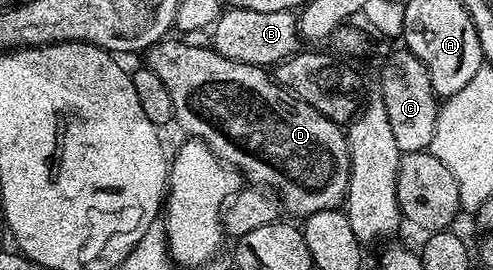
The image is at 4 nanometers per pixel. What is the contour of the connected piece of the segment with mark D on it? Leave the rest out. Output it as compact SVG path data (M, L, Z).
M163 40L145 51L144 59L146 58L146 62L144 62L144 66L145 69L156 72L156 76L160 76L160 80L164 80L164 88L168 88L168 96L172 96L172 108L174 109L173 121L178 123L178 129L183 135L200 141L208 149L213 150L221 162L226 163L227 166L234 167L247 183L273 192L281 203L281 209L286 214L287 212L290 214L299 214L299 219L305 220L309 214L324 212L325 210L337 210L345 203L346 189L348 188L348 180L350 179L350 153L348 152L348 144L346 143L346 131L339 123L328 120L328 116L316 112L316 108L312 108L312 104L308 104L304 99L284 89L261 66L228 60L224 56L217 54L209 45L194 46L191 42L185 40L179 40L179 42L170 41Z

